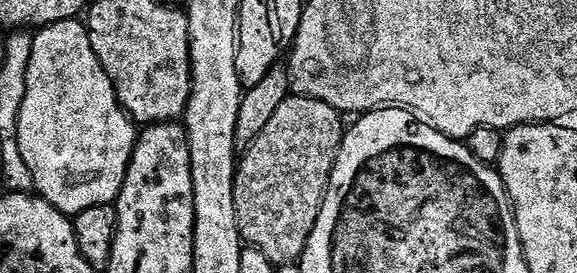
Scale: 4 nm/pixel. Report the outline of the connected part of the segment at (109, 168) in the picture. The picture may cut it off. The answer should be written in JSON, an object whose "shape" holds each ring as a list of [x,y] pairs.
{"shape":[[[82,20],[58,21],[42,26],[34,34],[29,58],[25,101],[21,105],[17,139],[21,158],[33,175],[34,192],[44,197],[57,211],[74,215],[89,207],[114,205],[125,183],[127,168],[135,150],[137,126],[119,105],[105,67],[89,43],[87,26]]]}

